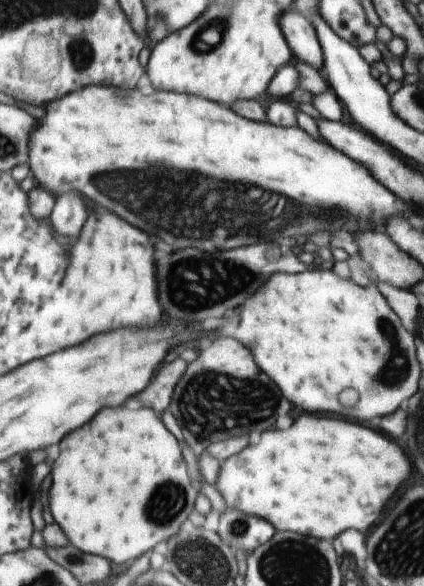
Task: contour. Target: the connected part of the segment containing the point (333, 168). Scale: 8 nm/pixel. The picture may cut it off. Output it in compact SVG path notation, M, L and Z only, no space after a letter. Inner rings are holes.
M84 86L76 92L70 92L64 98L52 100L45 106L46 114L38 118L38 126L30 136L30 170L33 172L36 186L50 192L55 198L60 198L64 194L72 191L81 192L88 196L96 204L106 206L110 212L118 214L120 218L132 222L134 226L142 228L148 234L154 234L158 238L164 238L170 246L176 246L178 250L188 248L188 246L198 246L200 250L230 250L238 246L248 246L248 244L258 244L264 242L264 226L266 226L266 242L274 242L280 238L296 238L296 236L312 236L318 231L328 230L332 234L336 230L350 232L350 230L372 230L376 226L382 226L382 222L388 216L402 214L408 206L400 202L396 196L392 196L384 186L380 186L376 180L368 176L368 172L340 154L338 150L324 146L316 140L312 140L306 132L300 128L288 128L274 126L274 124L260 124L260 122L250 122L236 114L234 110L200 98L200 96L190 96L190 94L178 94L178 92L156 92L152 96L144 96L140 90L122 90L122 88L108 88L108 86Z

